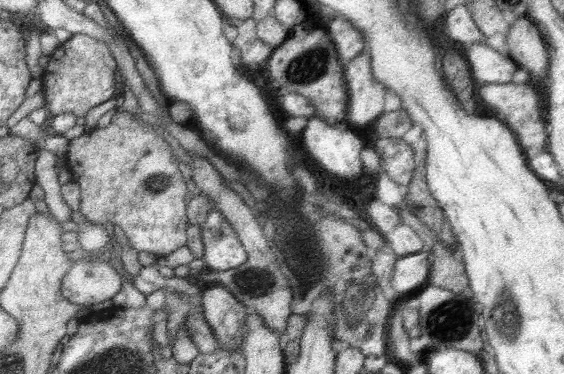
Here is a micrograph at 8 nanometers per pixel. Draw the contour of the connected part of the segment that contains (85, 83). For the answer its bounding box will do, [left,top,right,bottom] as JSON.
[42,35,116,117]

